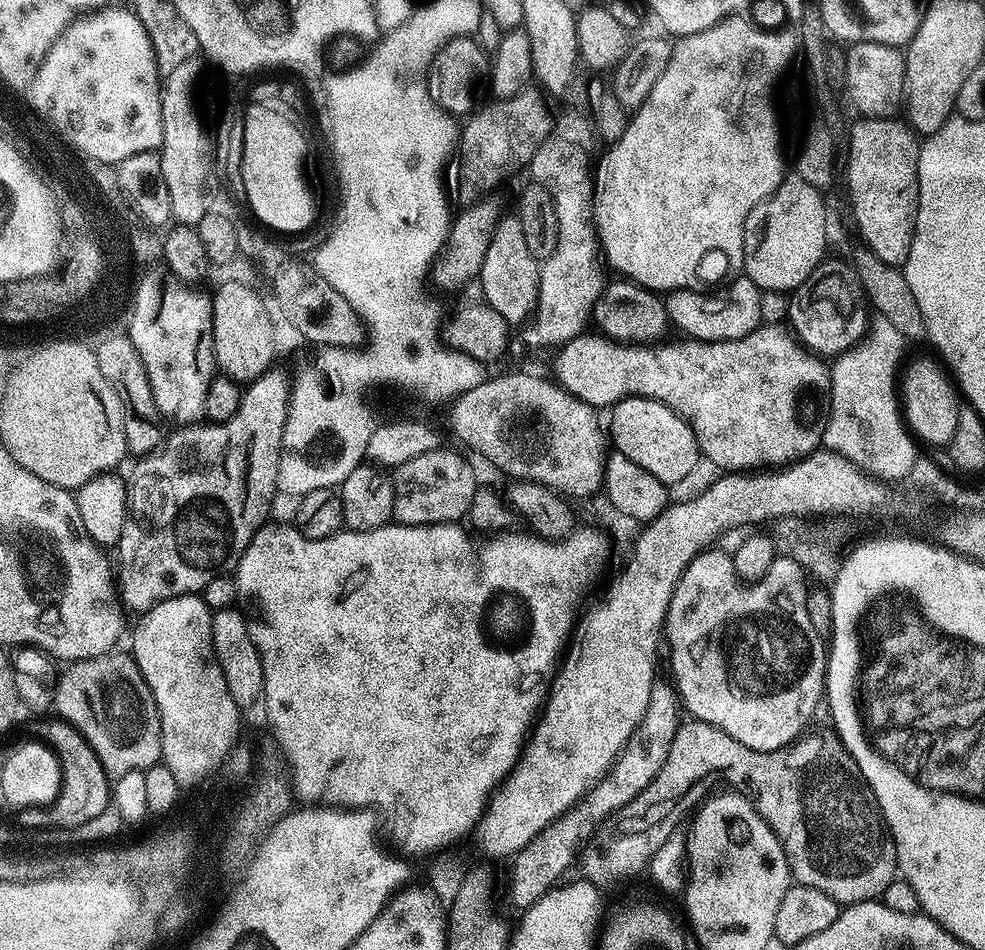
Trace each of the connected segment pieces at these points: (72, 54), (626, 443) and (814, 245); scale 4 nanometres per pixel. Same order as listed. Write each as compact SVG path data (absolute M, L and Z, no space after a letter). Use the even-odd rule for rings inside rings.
M109 6L89 11L72 22L54 42L52 55L36 80L36 106L51 116L49 125L77 153L119 166L126 158L154 152L163 142L162 73L156 67L156 54L142 22L127 7Z
M627 396L611 405L611 412L610 440L615 451L626 454L626 458L642 466L642 470L650 470L650 474L654 474L654 478L658 478L663 484L675 486L682 483L695 470L696 463L701 463L700 447L694 438L694 430L661 400Z
M795 174L785 175L782 183L746 218L744 227L743 275L752 280L764 292L791 293L806 278L821 267L824 247L828 244L828 208L824 205L825 193L820 192L810 182Z

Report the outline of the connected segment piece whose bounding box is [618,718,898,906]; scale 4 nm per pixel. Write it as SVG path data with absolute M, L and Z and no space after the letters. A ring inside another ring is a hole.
M695 718L687 722L681 723L680 729L674 734L674 742L670 742L666 762L662 762L662 770L658 770L653 778L656 788L652 788L652 792L645 788L639 792L633 798L636 808L628 806L628 812L620 809L619 819L640 816L640 812L644 812L648 804L656 804L656 800L664 800L664 796L676 796L676 792L684 792L684 788L703 785L704 776L711 772L721 772L739 795L745 796L756 806L756 812L767 822L770 830L774 830L778 842L782 842L782 850L788 859L795 883L822 890L822 894L830 894L830 898L834 898L841 906L880 900L883 897L886 886L890 886L890 882L898 876L896 843L892 841L892 833L884 823L884 815L874 790L861 776L858 762L854 762L852 755L844 749L839 736L805 735L791 747L759 752L742 747L724 748L726 737L722 729Z

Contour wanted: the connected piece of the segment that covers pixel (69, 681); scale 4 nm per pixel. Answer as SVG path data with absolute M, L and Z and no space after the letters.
M127 651L104 652L89 660L78 660L59 673L54 697L54 712L73 724L98 754L104 773L117 778L130 771L144 772L161 763L162 734L154 694Z

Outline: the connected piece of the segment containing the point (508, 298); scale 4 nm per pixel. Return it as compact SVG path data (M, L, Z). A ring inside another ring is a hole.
M514 214L505 215L494 230L490 238L490 250L486 250L486 258L482 262L479 284L484 291L483 303L498 310L510 326L523 325L530 314L535 313L536 300L540 296L540 264L526 247L520 220Z

